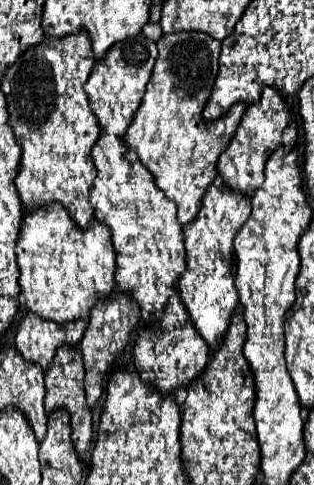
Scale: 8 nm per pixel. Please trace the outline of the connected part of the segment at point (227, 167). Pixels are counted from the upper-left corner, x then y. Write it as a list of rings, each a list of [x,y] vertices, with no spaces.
[[[265,89],[265,93],[261,93],[261,101],[247,107],[241,119],[241,125],[235,137],[231,139],[231,145],[219,157],[217,171],[223,183],[229,185],[229,189],[251,197],[257,191],[257,187],[261,187],[263,167],[269,155],[277,147],[283,147],[283,151],[289,153],[295,147],[295,141],[297,141],[297,123],[295,123],[293,113],[289,111],[289,105],[285,105],[285,101],[281,101],[281,97],[273,93],[273,89]]]

